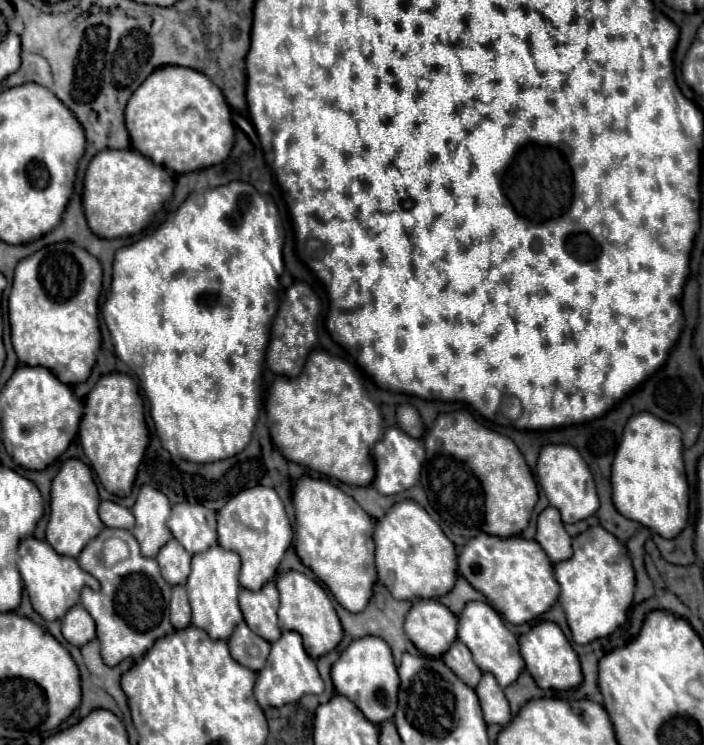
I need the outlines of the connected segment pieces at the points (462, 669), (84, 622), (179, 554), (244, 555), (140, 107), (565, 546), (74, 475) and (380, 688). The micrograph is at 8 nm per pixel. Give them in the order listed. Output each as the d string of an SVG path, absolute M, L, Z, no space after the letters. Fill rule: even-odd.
M455 641L453 647L443 655L443 661L445 665L469 687L475 687L481 679L481 671L479 667L473 663L473 657L471 657L471 651L461 643L461 641Z
M83 605L71 607L63 617L63 637L71 645L85 645L95 639L95 623L93 617L83 609Z
M171 539L157 555L157 563L161 567L161 575L165 575L165 581L169 585L185 585L189 577L189 565L191 555L177 543L177 539Z
M263 485L245 489L237 493L233 499L229 499L229 503L225 503L225 507L217 513L217 533L219 545L223 549L239 553L241 557L239 583L241 587L251 591L259 591L265 583L275 579L277 567L293 539L293 529L285 513L283 501L279 499L273 487Z
M167 65L153 71L131 95L125 109L125 125L133 149L179 175L225 161L233 147L231 107L207 75L189 67Z
M547 507L539 513L537 519L537 535L535 541L543 547L543 551L549 555L553 563L565 561L573 555L571 549L571 537L563 527L561 515L555 507Z
M67 459L51 485L51 517L47 525L47 543L59 555L77 557L85 547L85 543L97 537L103 529L103 521L97 515L99 503L101 499L91 469L79 459Z
M381 637L355 639L341 653L341 657L333 663L331 679L333 679L335 691L339 695L345 695L349 701L353 701L371 723L381 725L383 721L387 721L395 715L399 675L397 675L395 663L393 663L391 649Z

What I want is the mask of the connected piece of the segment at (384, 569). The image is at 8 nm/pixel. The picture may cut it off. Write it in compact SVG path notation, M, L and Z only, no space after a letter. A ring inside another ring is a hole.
M407 499L395 503L389 513L375 525L375 565L379 581L389 589L395 599L439 599L449 593L457 579L457 551L455 545L447 539L441 527L431 519L431 515L415 501Z

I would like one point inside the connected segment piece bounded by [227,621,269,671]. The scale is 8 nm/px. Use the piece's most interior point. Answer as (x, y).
(243, 638)

